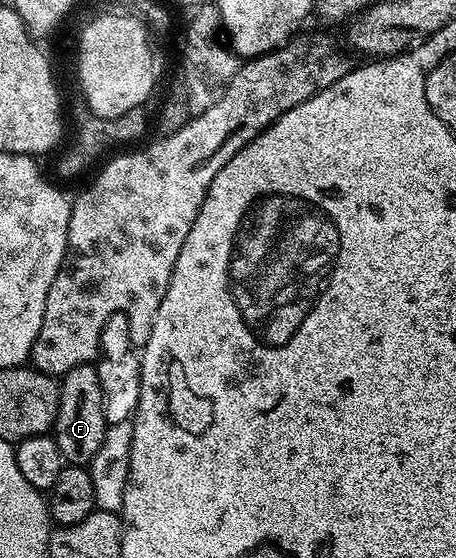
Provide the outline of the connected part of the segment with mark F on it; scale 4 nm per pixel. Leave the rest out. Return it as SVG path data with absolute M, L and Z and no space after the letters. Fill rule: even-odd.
M85 364L69 370L61 381L59 413L53 430L62 460L70 466L88 466L103 443L107 427L103 413L102 386L99 385L96 366Z

